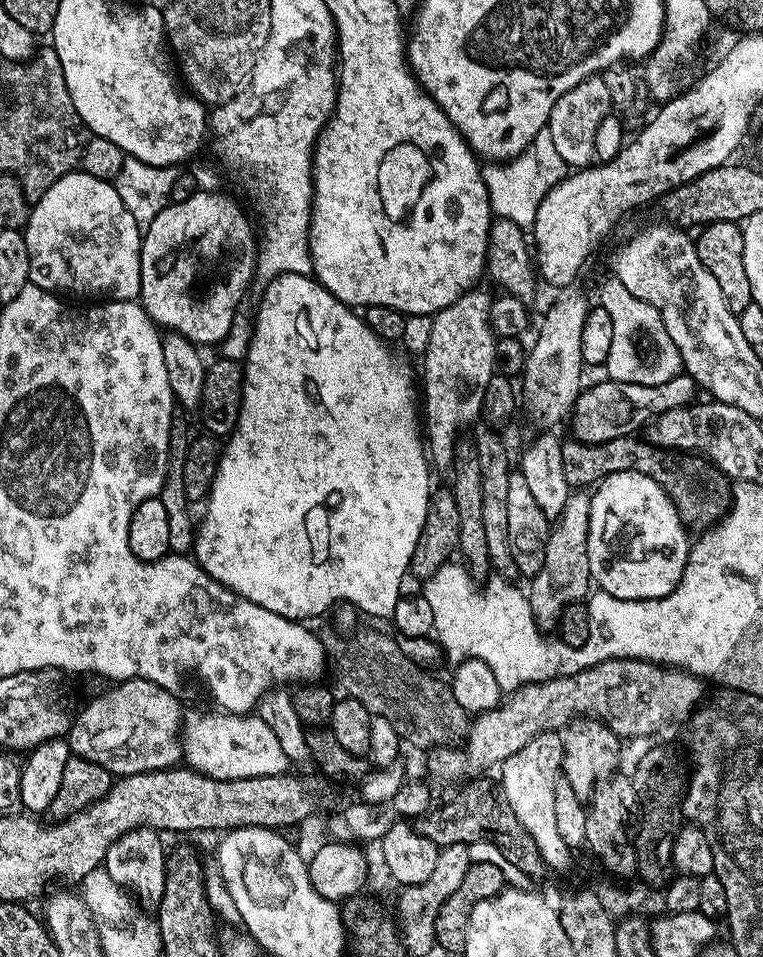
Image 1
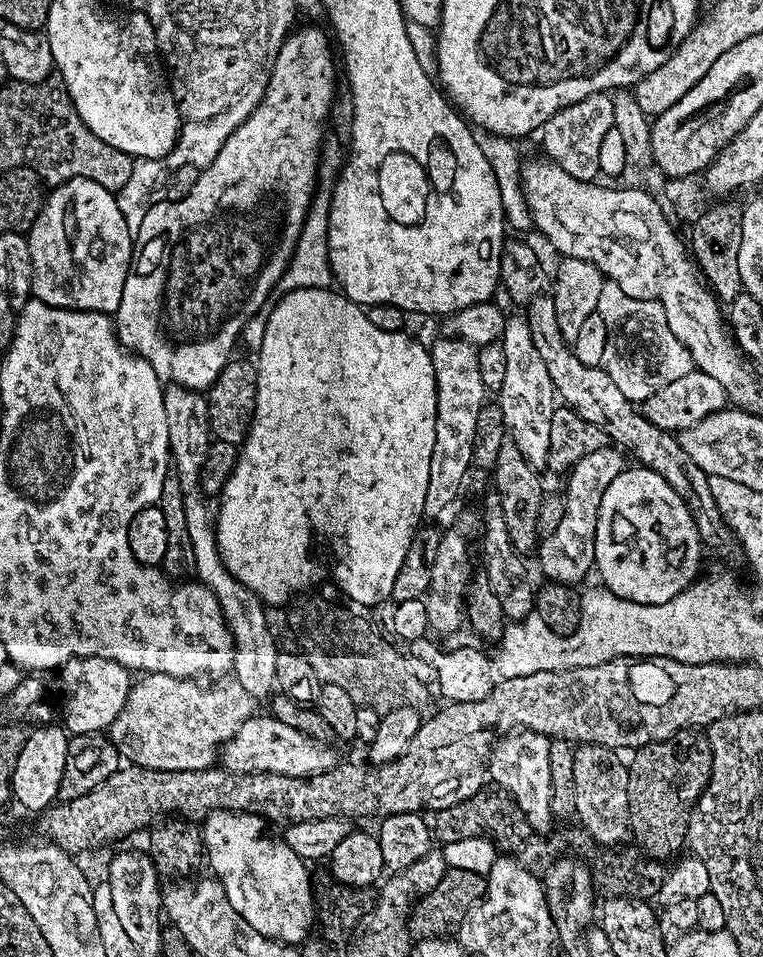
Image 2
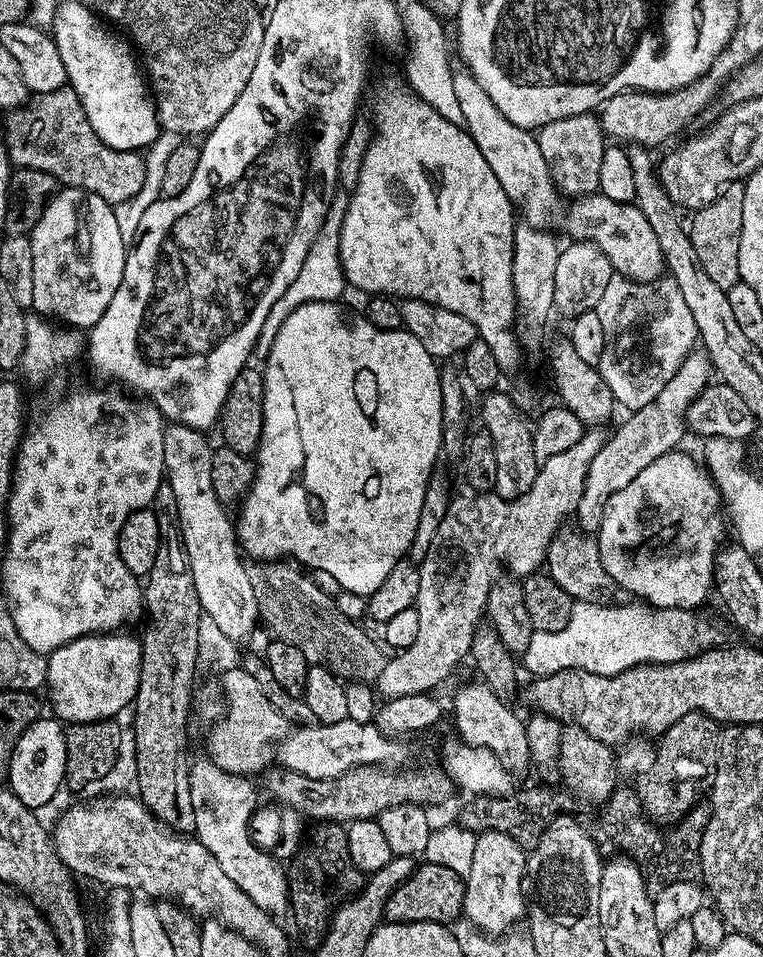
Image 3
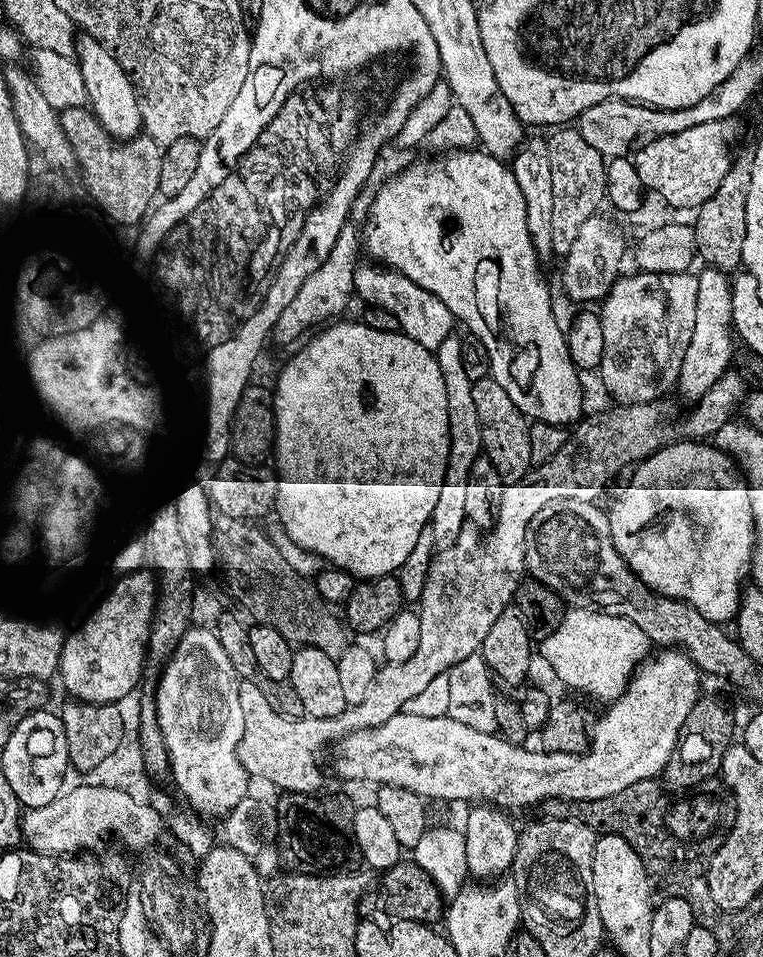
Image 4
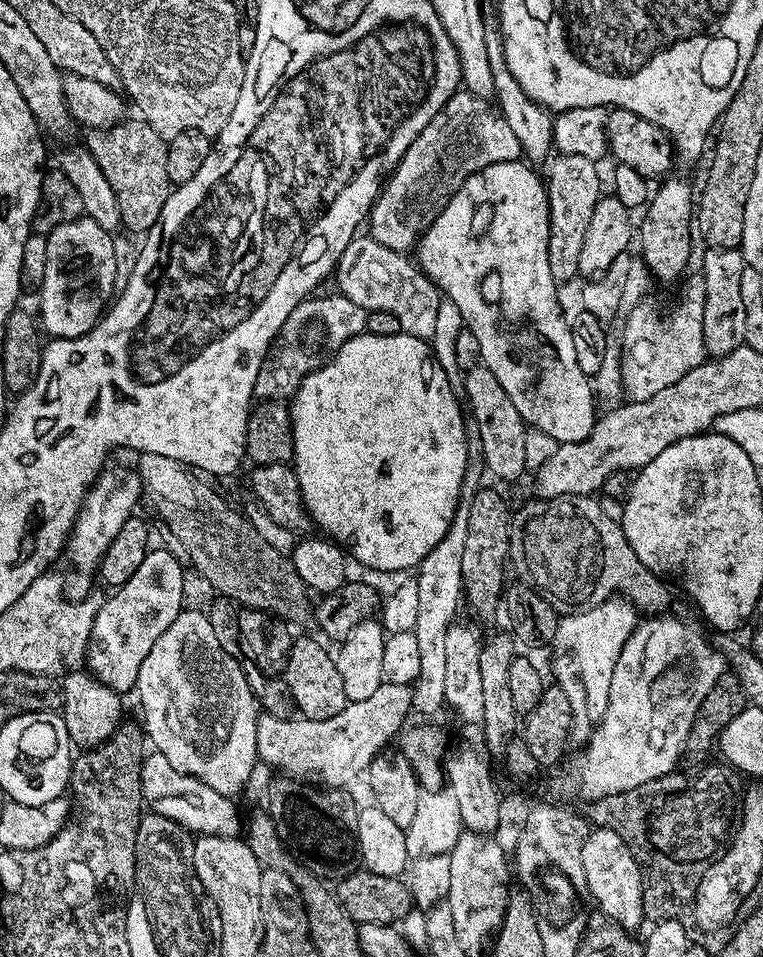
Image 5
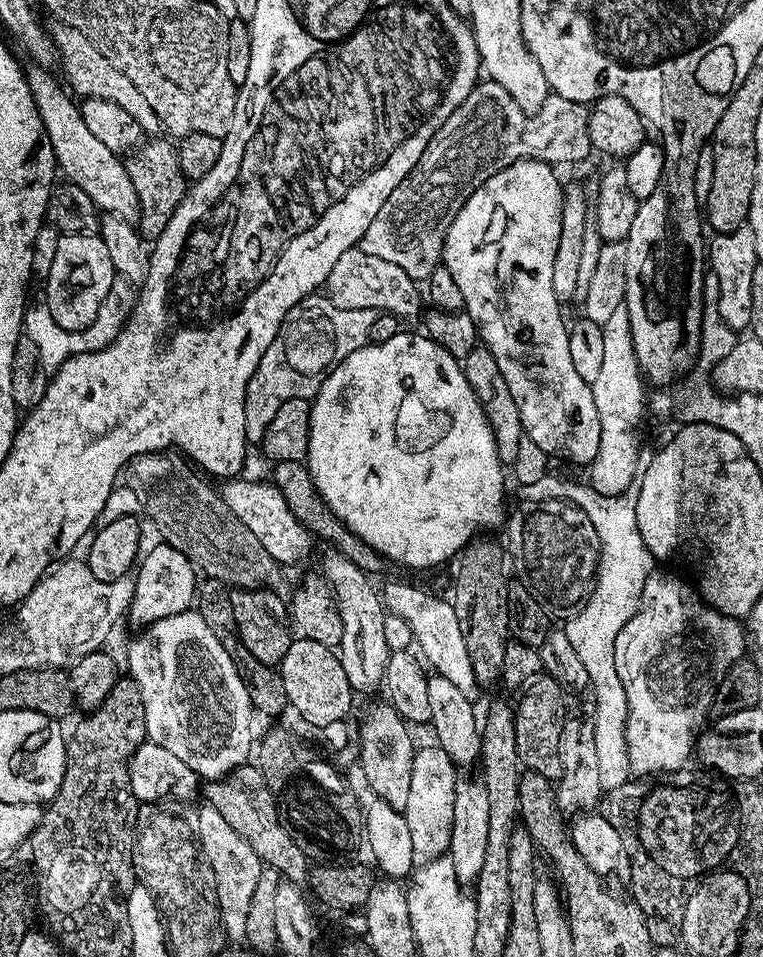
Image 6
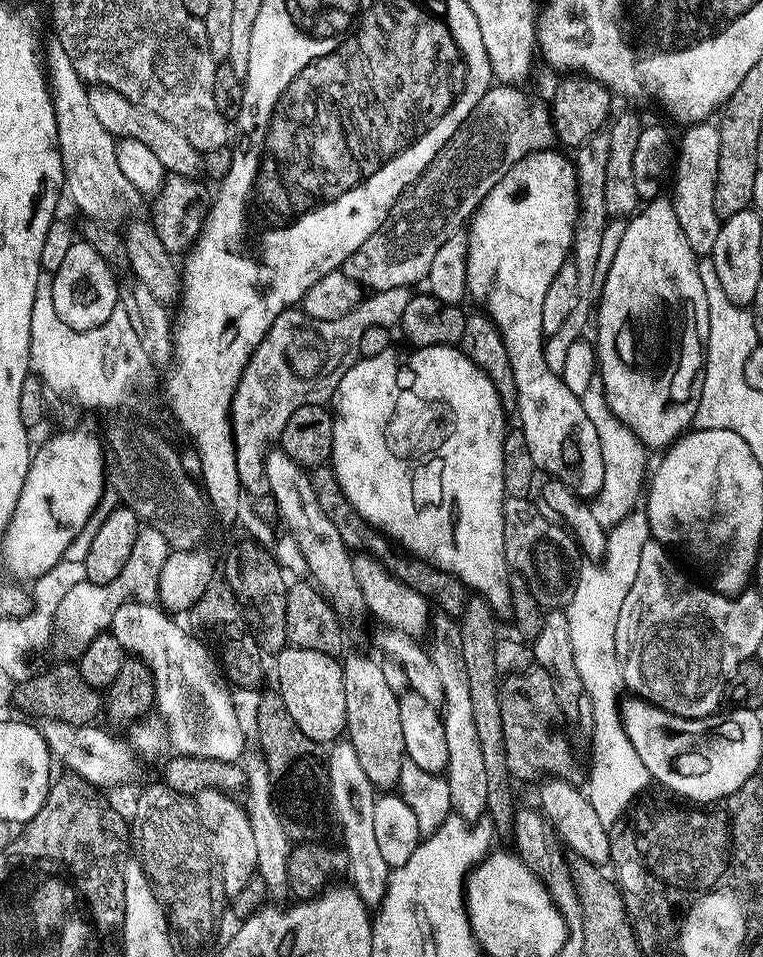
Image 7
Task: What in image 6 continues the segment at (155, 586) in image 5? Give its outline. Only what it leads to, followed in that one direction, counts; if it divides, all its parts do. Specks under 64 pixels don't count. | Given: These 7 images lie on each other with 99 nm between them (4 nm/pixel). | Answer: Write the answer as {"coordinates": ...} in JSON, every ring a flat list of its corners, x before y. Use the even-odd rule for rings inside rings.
{"coordinates":[[163,542,156,544,154,548,145,551,134,576,135,596,128,611,128,620,138,625,138,628,148,627,162,618,187,611,193,605,198,590,195,565,172,545]]}

